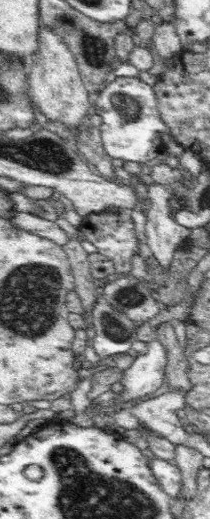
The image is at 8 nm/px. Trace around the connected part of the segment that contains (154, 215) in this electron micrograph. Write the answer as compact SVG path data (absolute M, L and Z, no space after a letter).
M159 183L147 186L147 222L145 224L146 241L160 267L168 270L177 247L190 235L190 230L176 222L174 211L168 204L170 192Z

